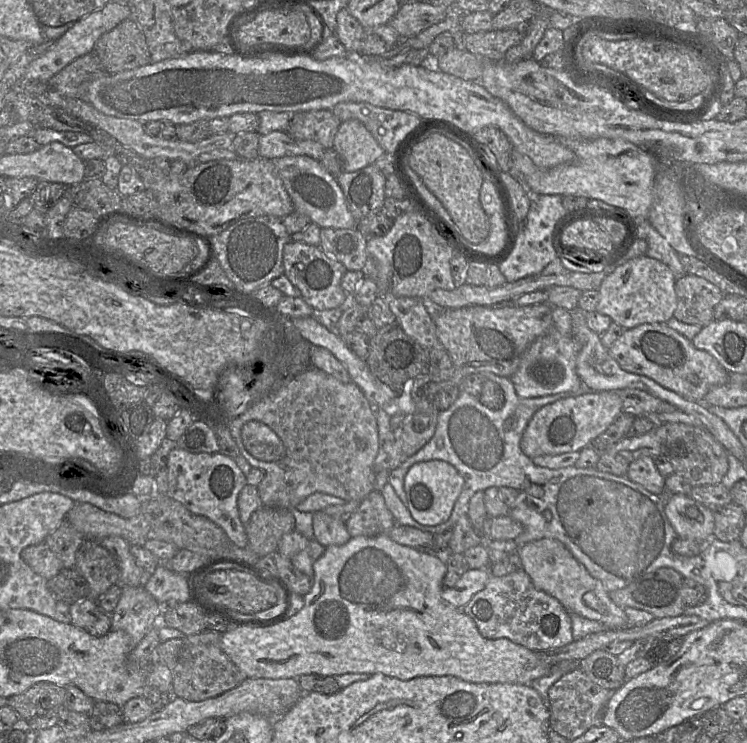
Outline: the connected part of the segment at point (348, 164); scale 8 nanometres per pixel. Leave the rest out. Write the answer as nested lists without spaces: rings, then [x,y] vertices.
[[[356,119],[341,122],[333,147],[342,160],[342,170],[354,172],[386,155],[363,123]]]

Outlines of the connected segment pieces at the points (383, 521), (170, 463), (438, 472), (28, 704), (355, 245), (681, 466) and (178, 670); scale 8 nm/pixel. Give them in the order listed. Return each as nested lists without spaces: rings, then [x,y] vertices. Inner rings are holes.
[[[376,490],[360,503],[345,524],[351,537],[384,534],[396,525],[382,493]]]
[[[177,447],[168,454],[166,471],[166,496],[180,502],[193,514],[204,516],[214,522],[237,547],[247,546],[245,525],[240,520],[237,506],[238,495],[246,485],[246,476],[232,458],[221,452],[191,453]]]
[[[444,460],[418,462],[411,466],[404,480],[407,508],[418,523],[436,526],[450,518],[463,487],[463,477],[450,463]]]
[[[39,682],[21,694],[10,696],[7,703],[17,712],[19,718],[28,721],[52,708],[62,706],[65,695],[65,687],[51,682]]]
[[[321,228],[319,247],[331,259],[342,263],[347,270],[362,270],[368,253],[367,237],[354,228]]]
[[[663,422],[655,427],[661,440],[661,455],[670,461],[674,472],[682,476],[692,487],[722,482],[729,467],[728,452],[706,428],[674,422]]]
[[[205,630],[184,637],[179,657],[171,669],[173,697],[193,702],[203,701],[237,687],[247,678],[221,649],[221,634]]]

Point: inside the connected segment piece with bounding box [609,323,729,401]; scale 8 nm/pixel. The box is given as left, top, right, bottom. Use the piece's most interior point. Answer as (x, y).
(655, 350)

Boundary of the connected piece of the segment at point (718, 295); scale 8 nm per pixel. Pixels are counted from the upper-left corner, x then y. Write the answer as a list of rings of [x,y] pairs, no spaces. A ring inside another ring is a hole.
[[[692,274],[676,280],[675,291],[678,304],[674,317],[699,326],[706,326],[713,320],[714,308],[724,297],[719,287]]]

